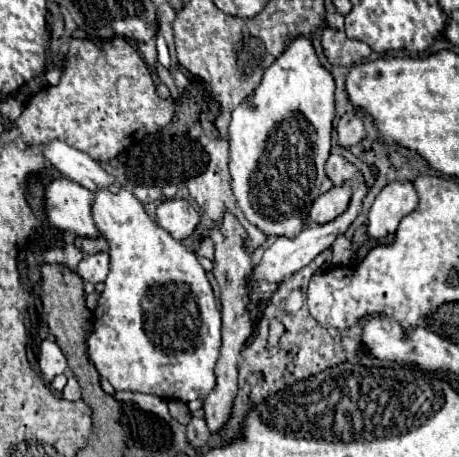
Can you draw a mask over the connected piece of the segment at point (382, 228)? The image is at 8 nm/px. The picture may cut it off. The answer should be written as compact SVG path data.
M389 182L377 194L369 210L369 234L373 238L385 238L393 234L407 214L411 214L419 204L413 182Z

